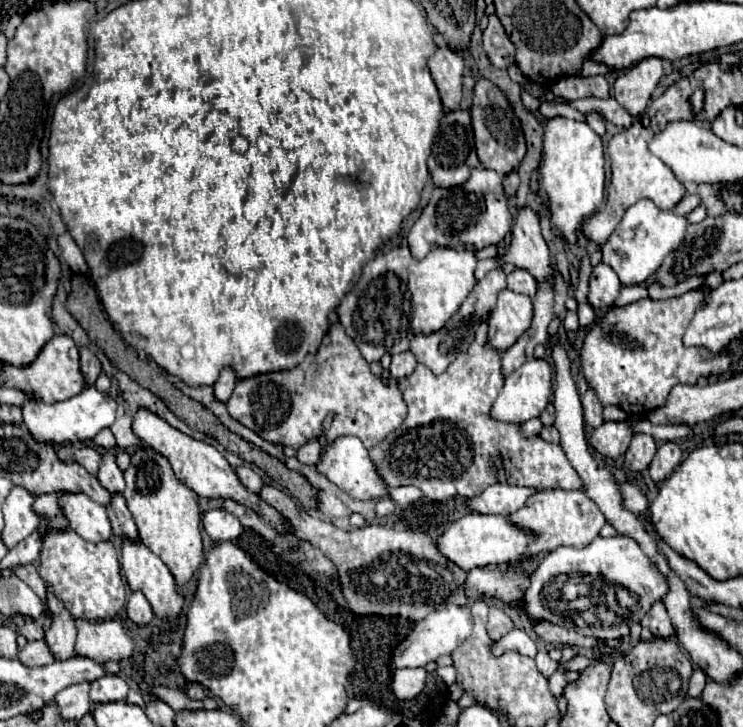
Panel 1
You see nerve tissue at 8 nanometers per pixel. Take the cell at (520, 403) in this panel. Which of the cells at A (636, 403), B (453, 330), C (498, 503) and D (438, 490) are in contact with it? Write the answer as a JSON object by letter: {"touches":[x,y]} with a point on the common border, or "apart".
{"A":"apart","B":"apart","C":"apart","D":{"touches":[492,405]}}

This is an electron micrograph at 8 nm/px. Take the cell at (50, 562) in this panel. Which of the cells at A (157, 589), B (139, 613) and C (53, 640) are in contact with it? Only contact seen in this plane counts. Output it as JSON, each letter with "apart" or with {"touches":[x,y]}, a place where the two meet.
{"A":{"touches":[121,572]},"B":{"touches":[125,602]},"C":{"touches":[62,604]}}

